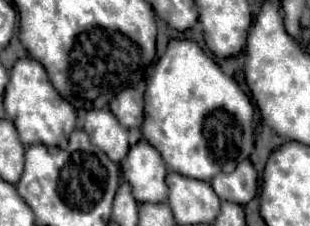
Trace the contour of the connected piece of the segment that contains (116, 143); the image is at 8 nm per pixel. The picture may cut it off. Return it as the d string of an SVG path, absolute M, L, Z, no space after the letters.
M107 108L87 112L83 130L89 134L89 140L101 148L113 162L121 162L129 150L129 132L109 114Z

